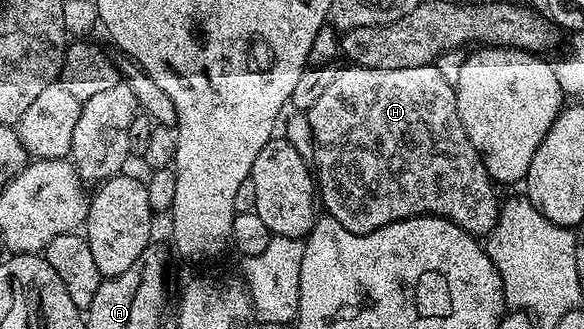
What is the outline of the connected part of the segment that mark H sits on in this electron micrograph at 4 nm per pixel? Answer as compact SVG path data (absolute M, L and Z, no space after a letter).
M434 63L421 65L420 67L396 67L395 69L383 69L381 72L367 72L365 70L350 70L339 68L331 84L325 88L324 95L312 103L309 112L306 113L308 123L312 127L314 136L314 158L316 166L316 193L320 198L325 212L345 230L362 236L378 230L382 226L390 225L392 222L402 221L405 218L418 216L447 217L456 223L462 230L477 237L489 236L498 222L500 211L500 197L494 194L495 182L490 180L488 171L484 167L482 157L472 147L468 135L464 131L464 123L460 123L460 115L456 107L456 95L452 82L441 74Z

